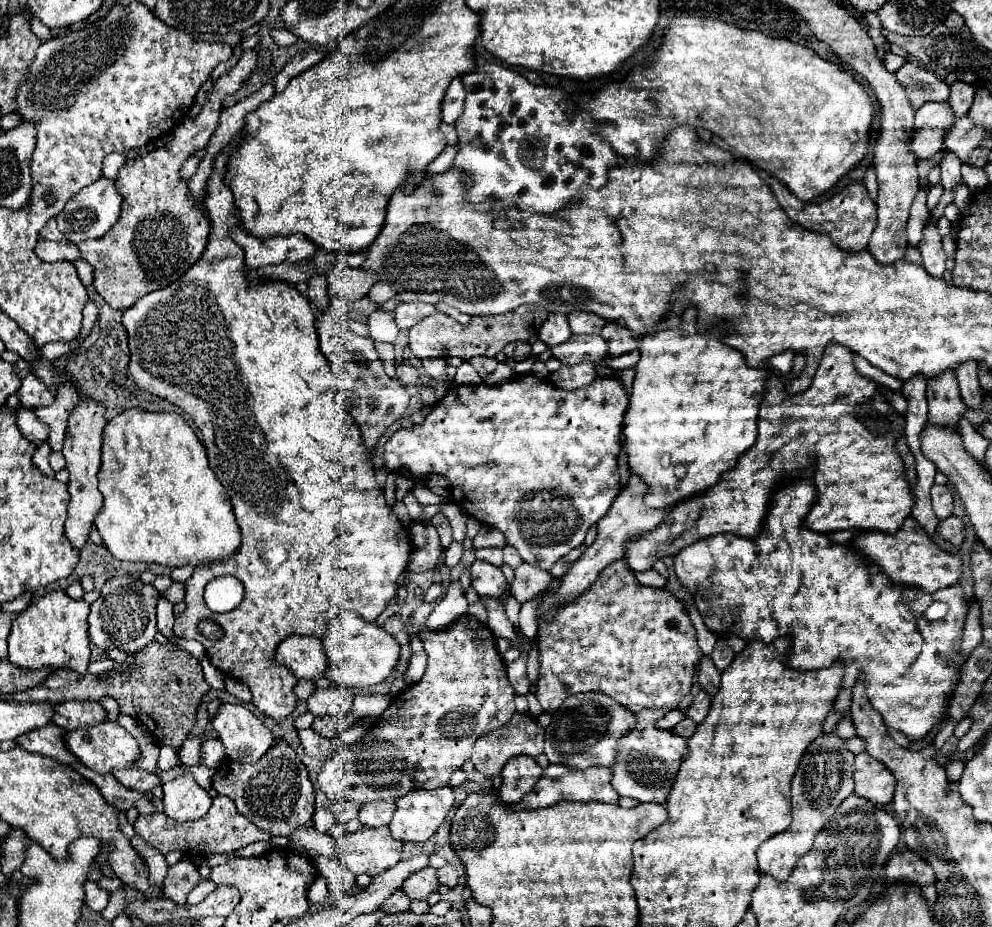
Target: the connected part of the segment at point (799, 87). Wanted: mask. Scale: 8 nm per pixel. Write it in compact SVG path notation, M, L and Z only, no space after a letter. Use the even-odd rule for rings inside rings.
M679 17L679 19L675 19L675 23L665 29L663 45L655 51L655 59L649 63L649 67L647 65L635 67L631 71L631 75L625 79L625 83L611 83L591 97L587 97L587 95L575 97L575 101L581 107L581 113L577 113L573 117L575 129L597 129L599 125L607 127L607 141L613 145L613 149L619 155L623 155L627 159L635 159L635 161L639 159L643 163L651 163L655 157L661 155L659 145L663 143L663 139L667 137L669 131L673 131L679 125L703 127L703 129L711 131L713 135L721 137L723 141L727 141L737 155L741 155L743 159L753 163L757 169L767 171L771 177L779 179L797 199L801 199L805 203L809 203L817 195L833 189L841 177L845 177L855 165L861 163L861 159L867 155L867 145L869 145L869 137L871 137L871 129L873 129L873 117L875 117L873 99L871 99L871 93L867 91L867 87L863 83L859 83L853 75L849 75L845 69L837 67L835 63L823 61L815 51L811 51L803 45L797 45L789 39L775 39L775 37L763 35L759 31L743 31L735 25L729 25L729 23L723 23L717 19L705 19L705 17Z

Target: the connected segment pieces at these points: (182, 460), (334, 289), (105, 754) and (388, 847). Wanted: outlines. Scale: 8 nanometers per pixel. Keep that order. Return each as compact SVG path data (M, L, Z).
M127 409L123 413L119 413L117 417L113 417L103 429L103 463L101 463L101 471L99 471L99 491L105 499L105 505L95 519L95 527L99 529L101 537L103 537L103 545L119 561L157 563L157 565L165 565L165 567L171 567L171 569L183 567L183 565L197 567L201 563L215 563L215 561L229 559L237 553L237 547L241 545L241 529L239 529L239 525L235 521L235 515L231 511L229 495L227 495L225 487L217 481L215 473L211 471L205 447L201 445L201 441L193 433L193 429L177 413L145 413L141 409L139 411L137 409Z
M345 261L333 265L325 273L328 282L329 298L337 297L345 303L359 301L367 297L369 289L377 283L377 277L361 267L349 267Z
M99 723L93 727L85 727L85 729L77 729L77 731L69 731L65 735L65 743L69 747L69 751L73 755L77 755L77 759L87 765L89 769L97 771L97 773L111 773L113 769L131 769L135 765L135 761L141 757L139 745L135 741L135 737L131 733L127 733L119 723Z
M363 827L357 833L345 835L339 845L341 861L349 867L353 875L367 873L369 877L393 867L401 861L403 843L393 839L387 827Z

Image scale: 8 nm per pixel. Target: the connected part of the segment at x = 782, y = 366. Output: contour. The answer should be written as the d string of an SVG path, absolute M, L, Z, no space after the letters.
M787 351L787 353L781 353L781 355L775 355L775 369L779 373L789 373L793 367L793 353Z

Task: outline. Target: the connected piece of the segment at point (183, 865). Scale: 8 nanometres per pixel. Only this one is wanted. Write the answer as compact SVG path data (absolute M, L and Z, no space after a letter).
M179 861L175 865L169 865L169 873L163 881L165 897L183 905L191 887L195 887L199 881L201 877L197 875L197 867L191 861Z

